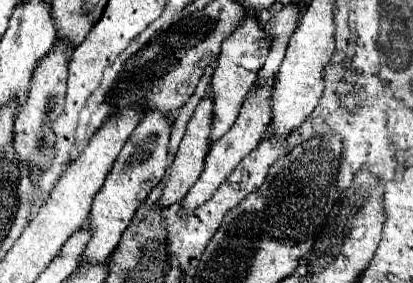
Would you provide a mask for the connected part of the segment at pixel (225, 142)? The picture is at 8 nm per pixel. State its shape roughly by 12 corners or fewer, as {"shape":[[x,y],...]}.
{"shape":[[272,77],[248,93],[232,129],[212,145],[184,197],[208,201],[268,131]]}

